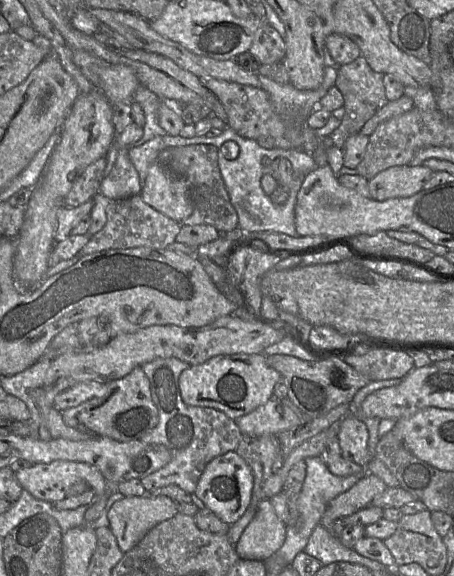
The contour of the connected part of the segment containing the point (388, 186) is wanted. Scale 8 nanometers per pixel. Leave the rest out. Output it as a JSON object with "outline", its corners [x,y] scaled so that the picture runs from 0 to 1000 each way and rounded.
{"outline":[[[936,286],[857,290],[811,313],[815,342],[830,349],[903,342],[932,328],[954,300]]]}

